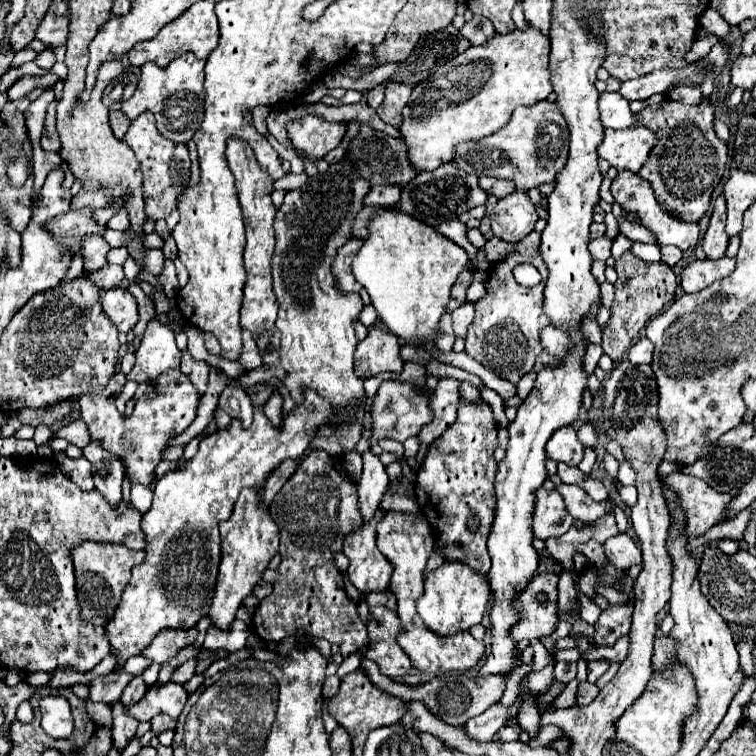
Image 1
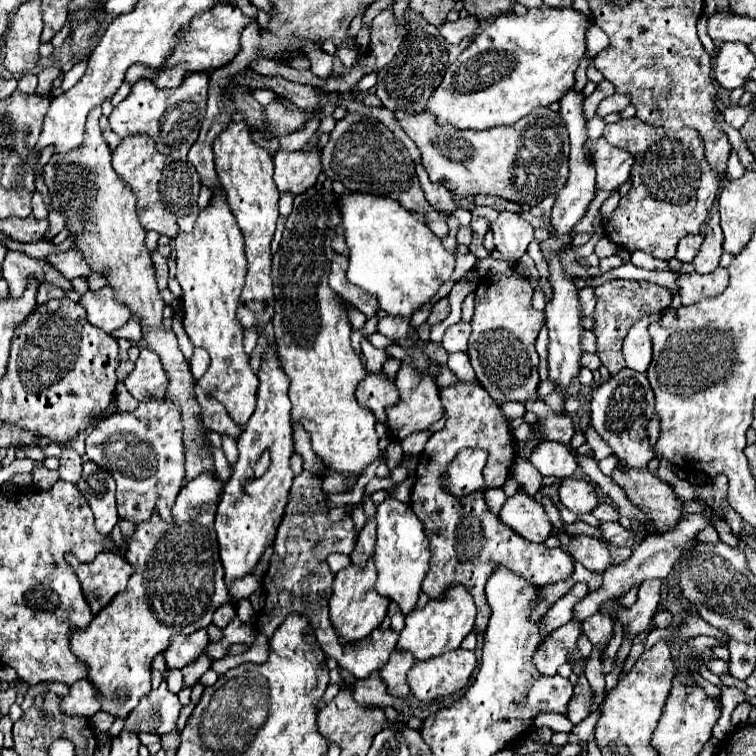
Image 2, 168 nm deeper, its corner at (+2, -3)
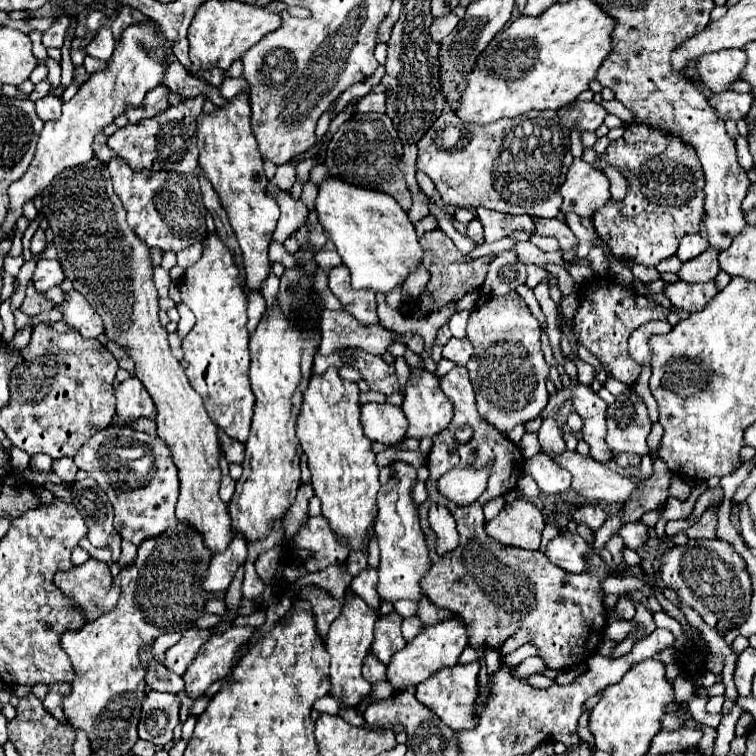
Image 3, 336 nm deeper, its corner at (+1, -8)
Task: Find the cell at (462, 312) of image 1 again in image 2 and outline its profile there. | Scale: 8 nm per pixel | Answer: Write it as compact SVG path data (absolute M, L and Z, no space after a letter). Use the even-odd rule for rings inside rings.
M459 321L451 327L447 327L445 337L443 337L443 347L447 353L457 353L457 351L467 351L467 341L471 335L471 325L465 321Z

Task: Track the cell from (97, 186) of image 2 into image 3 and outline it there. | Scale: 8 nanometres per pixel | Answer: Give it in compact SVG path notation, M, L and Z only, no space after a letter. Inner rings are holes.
M92 158L84 166L76 166L72 170L64 170L62 174L58 174L58 178L54 178L50 188L42 194L42 204L44 204L44 216L52 232L56 234L54 246L58 250L58 260L62 262L66 278L72 280L74 290L80 292L90 302L90 306L100 314L106 326L108 340L124 348L128 356L134 360L134 376L144 384L144 388L154 400L154 406L158 410L156 414L158 436L166 442L180 478L180 500L176 506L178 522L188 524L198 532L202 532L206 548L212 550L212 554L224 552L234 534L230 534L230 514L226 514L226 504L218 496L220 444L216 436L216 424L210 420L200 394L196 394L194 388L190 386L184 368L172 356L168 346L168 332L158 322L158 294L152 282L154 264L150 260L150 248L128 226L126 210L112 190L110 172L96 158Z

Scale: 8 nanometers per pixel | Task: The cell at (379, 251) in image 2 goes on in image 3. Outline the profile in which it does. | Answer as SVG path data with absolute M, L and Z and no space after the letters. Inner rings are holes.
M326 176L326 180L318 184L314 206L326 236L334 242L342 258L342 264L350 268L354 288L388 294L420 266L424 250L416 238L416 230L406 212L388 194L350 186L348 182L338 182L336 178Z

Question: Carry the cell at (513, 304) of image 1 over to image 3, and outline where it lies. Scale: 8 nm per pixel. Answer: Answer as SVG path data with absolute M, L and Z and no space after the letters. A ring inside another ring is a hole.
M510 292L506 296L492 296L486 304L470 312L468 318L468 340L474 346L474 356L468 362L470 382L476 392L476 406L478 414L494 426L502 434L510 434L516 424L524 424L528 420L534 420L544 406L548 404L548 392L546 392L546 380L550 366L544 360L542 346L540 346L540 324L530 314L526 302L516 294Z

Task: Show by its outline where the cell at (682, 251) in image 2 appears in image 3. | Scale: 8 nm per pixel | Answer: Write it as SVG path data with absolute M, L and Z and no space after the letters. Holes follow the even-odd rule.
M688 234L688 236L684 236L684 238L680 240L680 246L678 246L676 256L678 256L682 262L686 262L686 260L692 260L692 258L696 258L698 254L702 254L706 248L708 248L708 240L706 240L706 238L702 238L700 234Z

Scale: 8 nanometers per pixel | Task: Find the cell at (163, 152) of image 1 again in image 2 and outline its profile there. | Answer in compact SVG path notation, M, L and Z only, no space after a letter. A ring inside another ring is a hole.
M137 133L133 137L125 137L113 151L113 169L135 191L139 221L145 229L153 229L167 237L175 237L179 231L193 229L193 223L199 215L199 175L189 161L177 161L159 153L149 135Z

